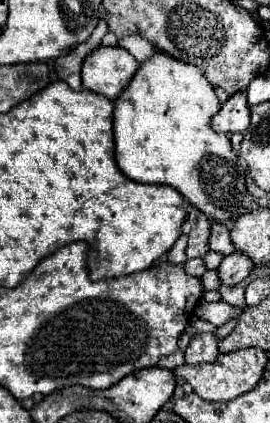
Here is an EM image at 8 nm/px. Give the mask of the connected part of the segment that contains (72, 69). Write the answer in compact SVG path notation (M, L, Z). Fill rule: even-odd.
M102 19L86 43L78 45L74 51L70 51L70 55L64 55L62 59L56 59L56 61L54 61L54 69L56 69L58 77L60 77L62 81L66 81L74 91L80 91L80 89L82 89L80 69L82 69L84 59L94 51L94 47L100 47L102 37L104 37L106 31L108 31L106 19Z

